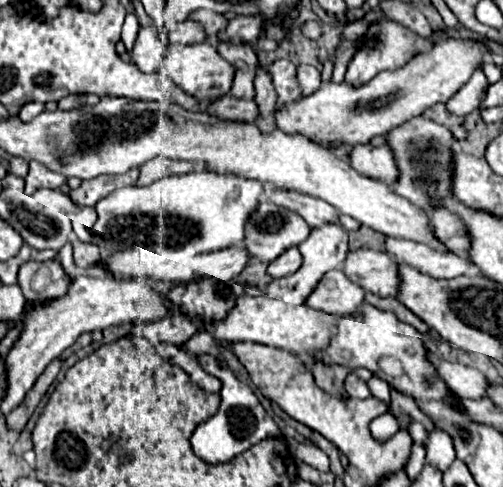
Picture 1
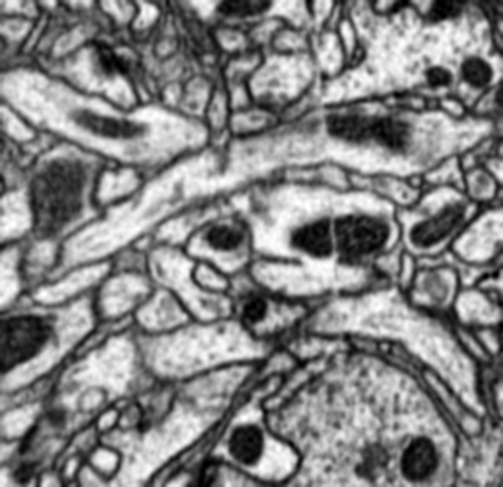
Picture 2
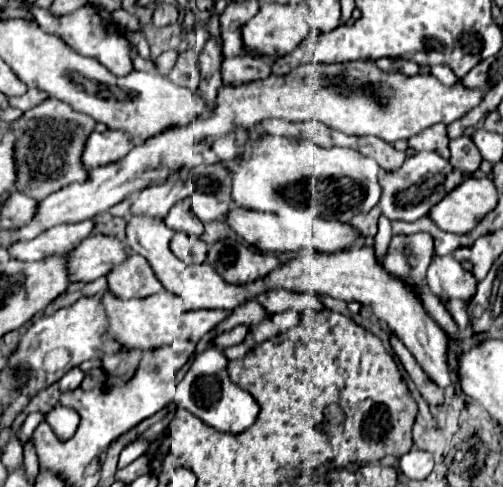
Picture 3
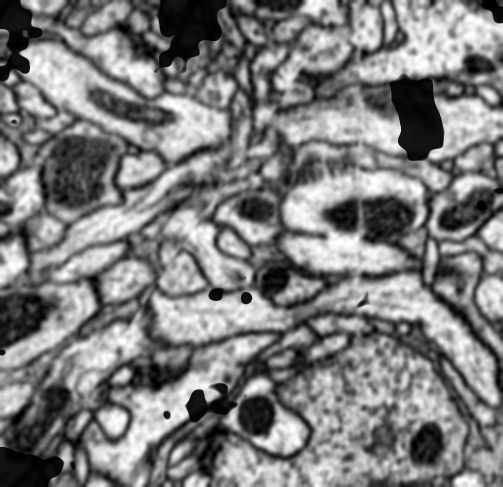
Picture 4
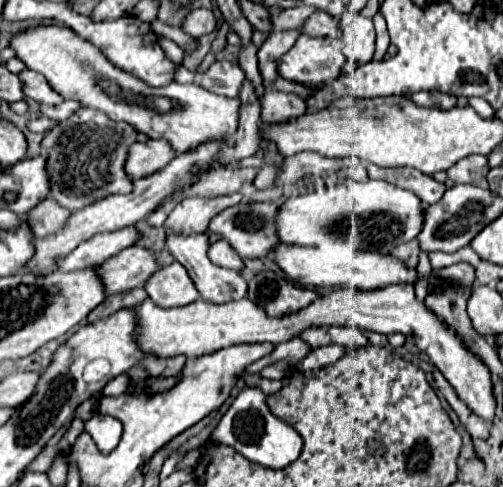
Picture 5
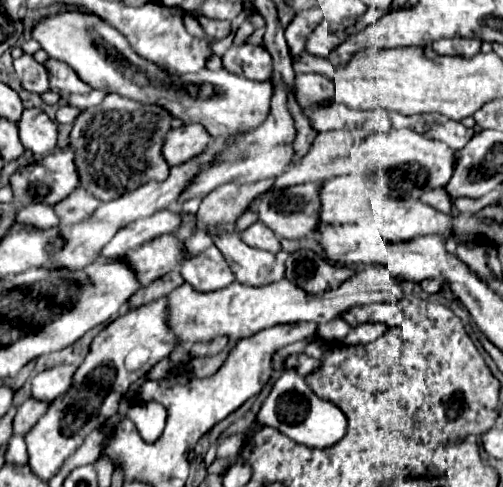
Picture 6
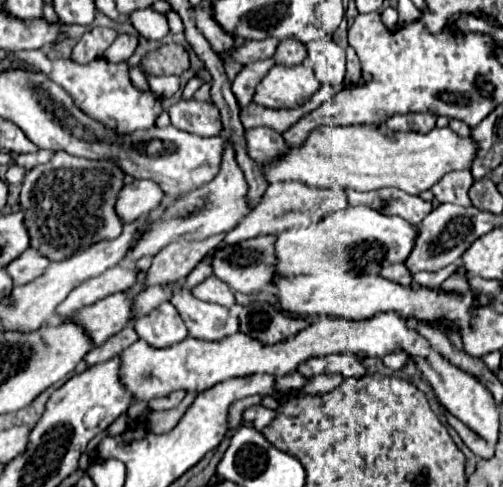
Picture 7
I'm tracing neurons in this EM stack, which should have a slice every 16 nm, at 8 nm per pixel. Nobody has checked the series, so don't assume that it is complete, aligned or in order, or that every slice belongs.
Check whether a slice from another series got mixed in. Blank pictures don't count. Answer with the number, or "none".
none

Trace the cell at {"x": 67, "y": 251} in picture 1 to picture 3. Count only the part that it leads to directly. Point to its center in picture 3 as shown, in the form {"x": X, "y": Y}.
{"x": 382, "y": 240}

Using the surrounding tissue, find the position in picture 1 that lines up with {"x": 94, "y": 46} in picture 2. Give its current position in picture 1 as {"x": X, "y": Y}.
{"x": 384, "y": 22}

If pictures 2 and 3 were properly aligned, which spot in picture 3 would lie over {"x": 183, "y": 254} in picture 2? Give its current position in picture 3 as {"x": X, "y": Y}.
{"x": 162, "y": 223}

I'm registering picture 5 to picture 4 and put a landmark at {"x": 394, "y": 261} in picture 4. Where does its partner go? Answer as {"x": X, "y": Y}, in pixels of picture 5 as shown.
{"x": 387, "y": 273}

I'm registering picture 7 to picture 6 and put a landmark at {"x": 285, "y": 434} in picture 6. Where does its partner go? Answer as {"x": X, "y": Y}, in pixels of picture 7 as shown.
{"x": 245, "y": 486}

